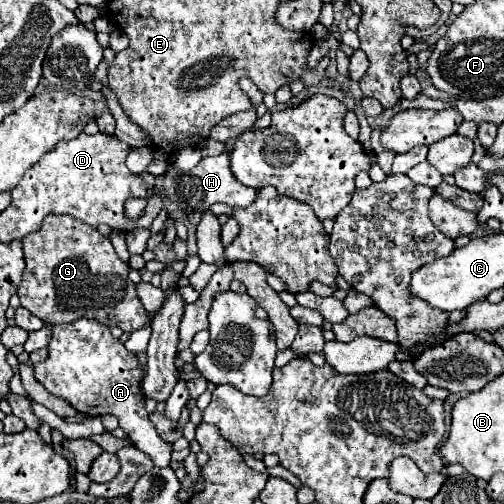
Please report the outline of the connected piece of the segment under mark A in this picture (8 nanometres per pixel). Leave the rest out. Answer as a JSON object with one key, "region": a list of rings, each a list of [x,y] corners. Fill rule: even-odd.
{"region":[[[80,319],[68,325],[54,325],[52,331],[48,357],[34,365],[36,381],[54,397],[68,401],[82,415],[114,415],[136,449],[146,453],[156,467],[168,467],[172,445],[162,441],[144,409],[144,371],[138,357],[120,339],[112,337],[110,329],[100,321]]]}

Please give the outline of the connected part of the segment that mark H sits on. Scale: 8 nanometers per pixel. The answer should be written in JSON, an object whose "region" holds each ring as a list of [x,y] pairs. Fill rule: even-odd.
{"region":[[[222,153],[218,157],[206,157],[202,159],[190,173],[178,173],[172,167],[164,175],[164,195],[174,201],[184,213],[194,211],[206,211],[214,203],[226,203],[232,207],[248,207],[256,199],[256,189],[242,185],[230,171],[230,155]]]}

